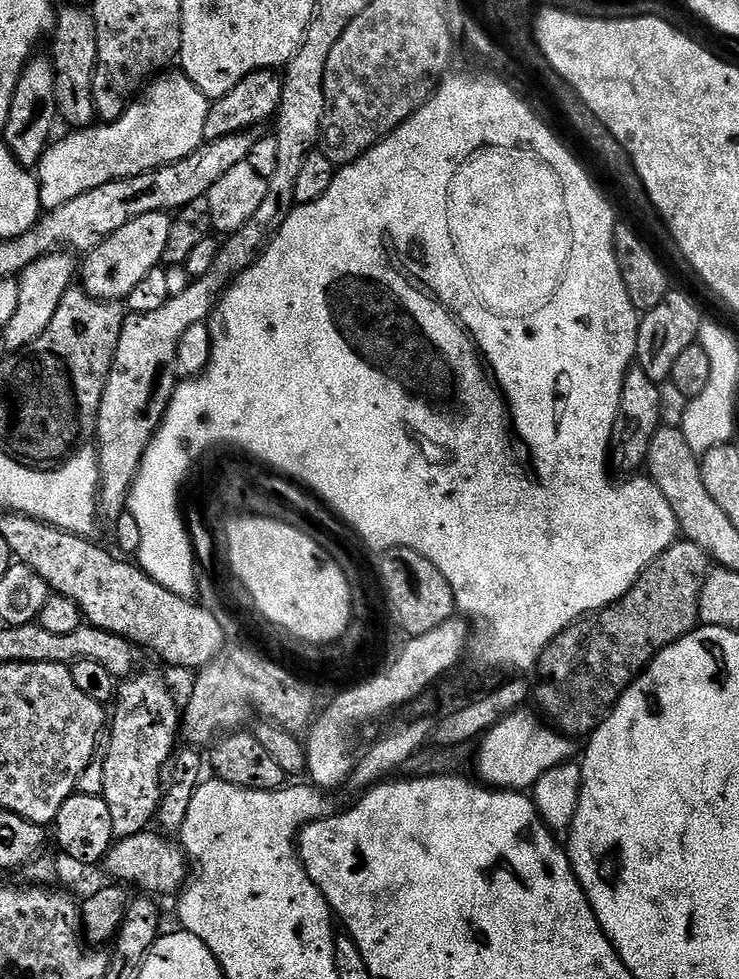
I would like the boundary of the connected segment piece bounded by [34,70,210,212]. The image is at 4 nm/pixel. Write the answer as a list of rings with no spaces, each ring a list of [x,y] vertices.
[[[172,71],[157,75],[143,95],[129,104],[117,120],[77,128],[69,131],[69,136],[49,143],[34,169],[36,185],[40,188],[40,207],[44,212],[66,206],[66,202],[74,202],[78,194],[106,186],[106,182],[137,176],[164,164],[178,162],[205,143],[210,101],[183,71]]]

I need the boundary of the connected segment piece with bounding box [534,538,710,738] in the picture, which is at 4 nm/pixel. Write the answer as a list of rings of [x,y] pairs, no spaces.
[[[677,539],[641,574],[618,603],[609,604],[601,612],[593,612],[562,630],[562,634],[558,634],[558,638],[554,638],[540,656],[540,688],[538,684],[534,692],[535,699],[540,699],[539,711],[569,738],[591,736],[612,713],[620,695],[636,681],[650,661],[663,648],[678,642],[698,627],[700,595],[709,571],[710,558],[706,550],[702,550],[702,546],[694,546],[694,542],[689,540]]]

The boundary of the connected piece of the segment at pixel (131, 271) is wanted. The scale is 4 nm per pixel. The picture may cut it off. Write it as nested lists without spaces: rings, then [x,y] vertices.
[[[166,212],[142,214],[142,218],[134,218],[122,226],[122,230],[114,230],[110,238],[106,238],[97,248],[87,253],[82,260],[83,287],[94,298],[99,300],[123,301],[150,274],[150,270],[161,267],[166,254],[166,242],[170,238],[172,216]]]

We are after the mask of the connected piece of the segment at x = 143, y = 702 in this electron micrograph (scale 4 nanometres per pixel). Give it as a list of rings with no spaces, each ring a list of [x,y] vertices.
[[[143,670],[127,677],[119,685],[114,697],[115,708],[106,736],[108,749],[106,744],[102,752],[102,795],[106,806],[110,806],[113,837],[125,840],[139,832],[149,831],[156,819],[164,796],[160,775],[164,767],[166,772],[174,756],[172,747],[176,744],[176,736],[178,740],[182,708],[179,703],[176,705],[167,682],[158,673]]]

